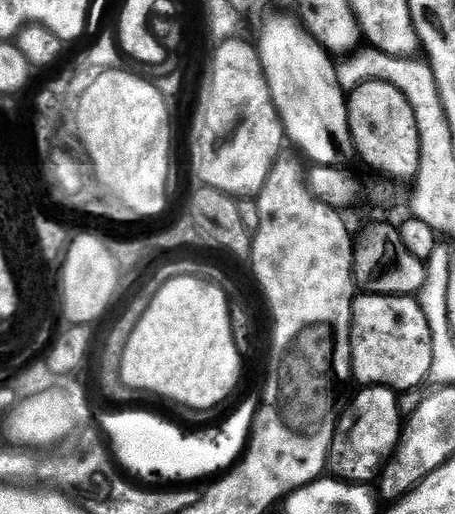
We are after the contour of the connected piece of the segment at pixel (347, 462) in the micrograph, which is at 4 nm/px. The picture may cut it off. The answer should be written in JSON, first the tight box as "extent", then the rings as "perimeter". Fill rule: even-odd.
{"extent":[329,387,403,483],"perimeter":[[[363,387],[358,391],[337,423],[329,467],[330,472],[342,472],[340,478],[347,483],[363,483],[363,469],[367,465],[382,466],[395,453],[403,432],[398,394],[387,388]],[[357,409],[361,409],[361,413],[357,413]],[[353,417],[357,417],[357,429],[353,429],[353,437],[345,441],[345,429],[349,429],[349,421],[353,421]],[[349,449],[353,449],[353,453],[349,453]]]}

